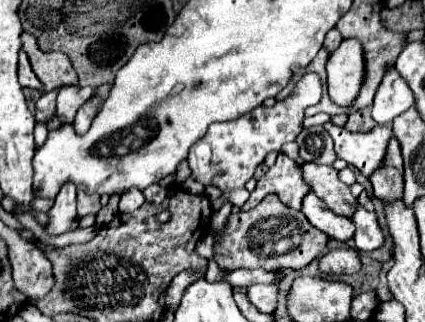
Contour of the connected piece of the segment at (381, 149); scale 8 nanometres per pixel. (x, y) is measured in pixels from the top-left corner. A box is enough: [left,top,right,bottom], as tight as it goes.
[324,122,394,178]

